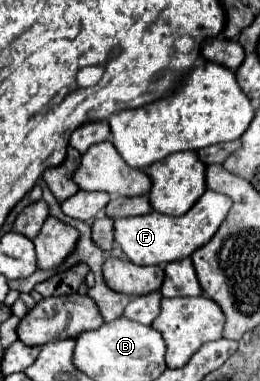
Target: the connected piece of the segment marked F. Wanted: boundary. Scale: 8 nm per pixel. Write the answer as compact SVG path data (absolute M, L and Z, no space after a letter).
M207 189L201 199L181 217L171 217L153 211L147 215L115 219L115 241L135 265L167 265L171 261L185 259L199 247L203 247L215 235L215 231L227 217L231 205L233 201L227 195Z

